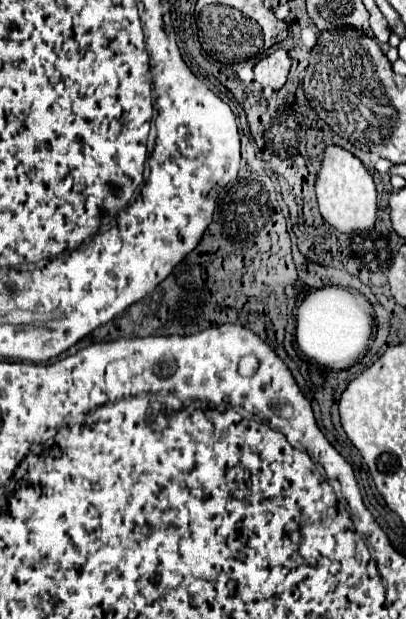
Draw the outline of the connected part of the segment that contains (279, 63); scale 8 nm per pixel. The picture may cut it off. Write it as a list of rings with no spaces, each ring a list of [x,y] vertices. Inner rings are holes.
[[[275,49],[271,55],[261,59],[253,71],[255,71],[255,81],[261,83],[263,87],[281,89],[287,81],[289,69],[291,69],[291,59],[287,51]]]

